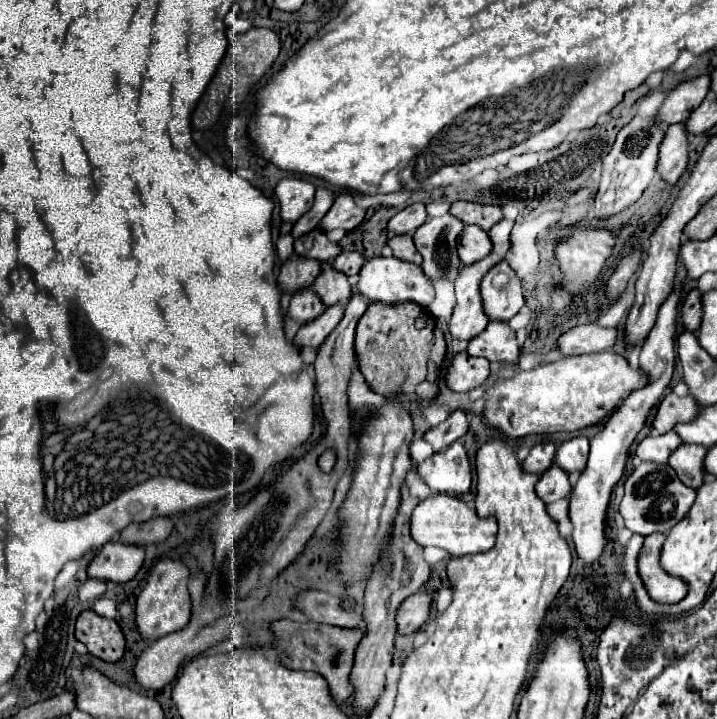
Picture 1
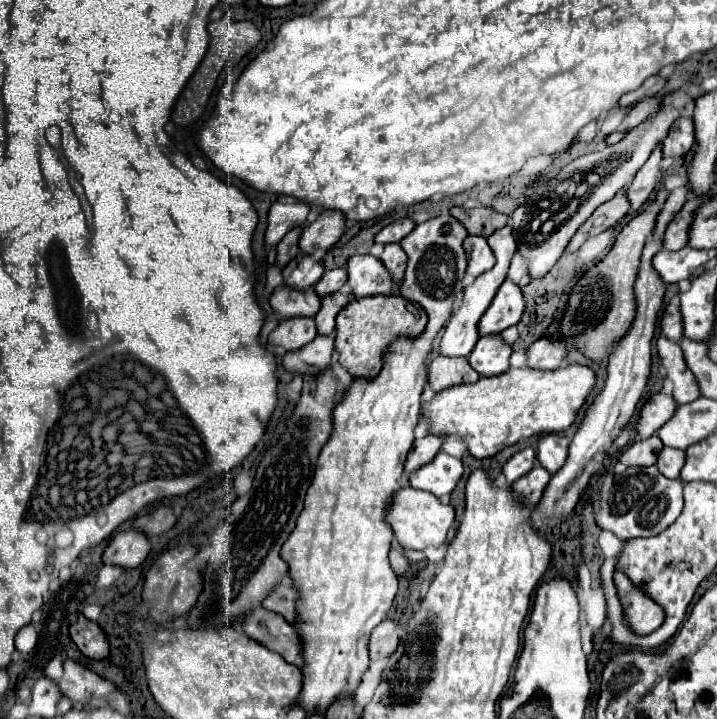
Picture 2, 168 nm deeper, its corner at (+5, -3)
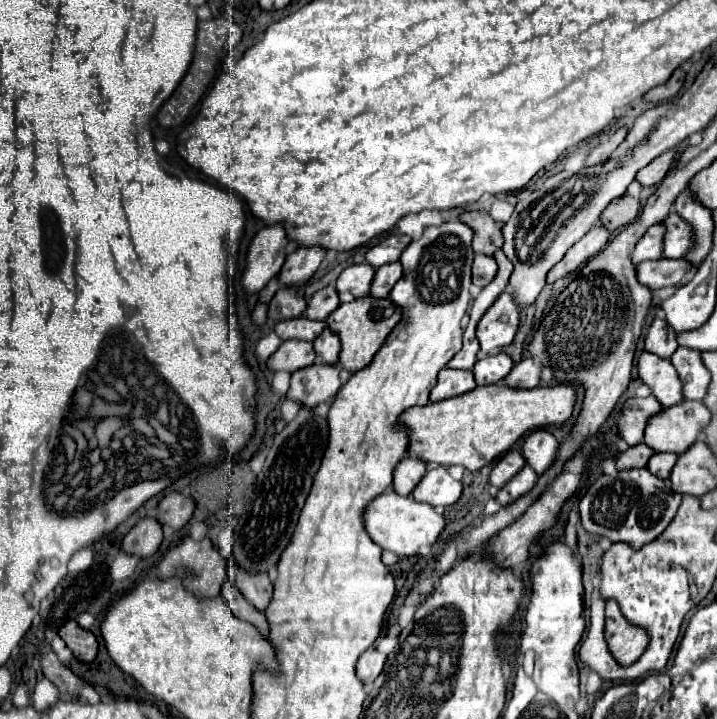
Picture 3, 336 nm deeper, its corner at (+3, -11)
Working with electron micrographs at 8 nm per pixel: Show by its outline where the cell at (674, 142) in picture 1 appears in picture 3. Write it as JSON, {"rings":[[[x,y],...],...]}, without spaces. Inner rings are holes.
{"rings":[[[640,182],[630,184],[626,196],[620,196],[618,200],[610,202],[606,212],[602,214],[602,224],[606,224],[606,228],[612,228],[612,232],[616,232],[618,228],[628,226],[632,220],[636,220],[640,212],[640,192],[642,192]]]}

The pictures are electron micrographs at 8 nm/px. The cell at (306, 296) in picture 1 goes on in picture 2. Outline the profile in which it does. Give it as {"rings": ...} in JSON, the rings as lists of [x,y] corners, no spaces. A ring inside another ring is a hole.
{"rings":[[[290,318],[282,320],[276,330],[268,336],[270,346],[282,346],[288,352],[294,352],[298,348],[304,348],[308,342],[316,338],[316,326],[314,320],[308,318]]]}

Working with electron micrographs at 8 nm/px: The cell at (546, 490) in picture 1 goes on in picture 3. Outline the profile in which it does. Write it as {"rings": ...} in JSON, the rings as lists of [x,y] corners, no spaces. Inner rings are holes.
{"rings":[[[526,466],[522,468],[522,472],[518,472],[518,476],[514,480],[510,480],[510,484],[506,484],[506,488],[502,488],[496,496],[496,500],[502,504],[502,506],[510,506],[512,502],[516,502],[518,498],[526,496],[538,482],[538,474]]]}

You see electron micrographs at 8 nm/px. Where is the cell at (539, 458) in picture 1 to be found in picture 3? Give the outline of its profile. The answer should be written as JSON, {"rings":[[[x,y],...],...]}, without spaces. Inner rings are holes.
{"rings":[[[510,450],[510,452],[496,464],[496,468],[492,470],[492,474],[490,474],[492,486],[502,488],[502,486],[504,486],[506,482],[510,482],[524,466],[526,466],[524,456],[522,456],[518,450]]]}

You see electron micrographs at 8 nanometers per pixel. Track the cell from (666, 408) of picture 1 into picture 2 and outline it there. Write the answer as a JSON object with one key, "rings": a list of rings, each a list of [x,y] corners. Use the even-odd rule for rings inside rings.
{"rings":[[[662,392],[652,394],[640,408],[636,432],[640,434],[640,438],[650,438],[652,434],[656,434],[660,424],[666,424],[674,416],[674,412],[676,412],[676,402],[672,400],[670,394]]]}

